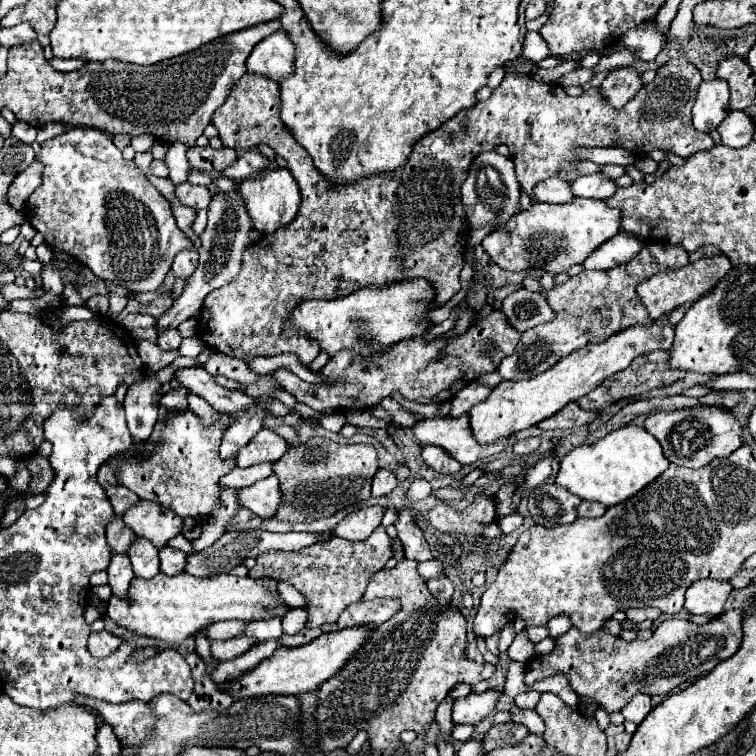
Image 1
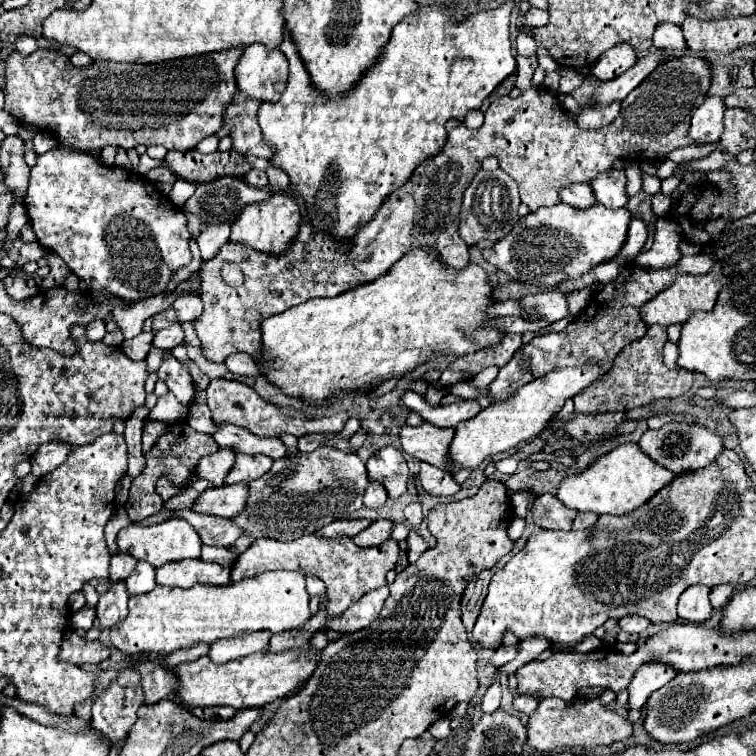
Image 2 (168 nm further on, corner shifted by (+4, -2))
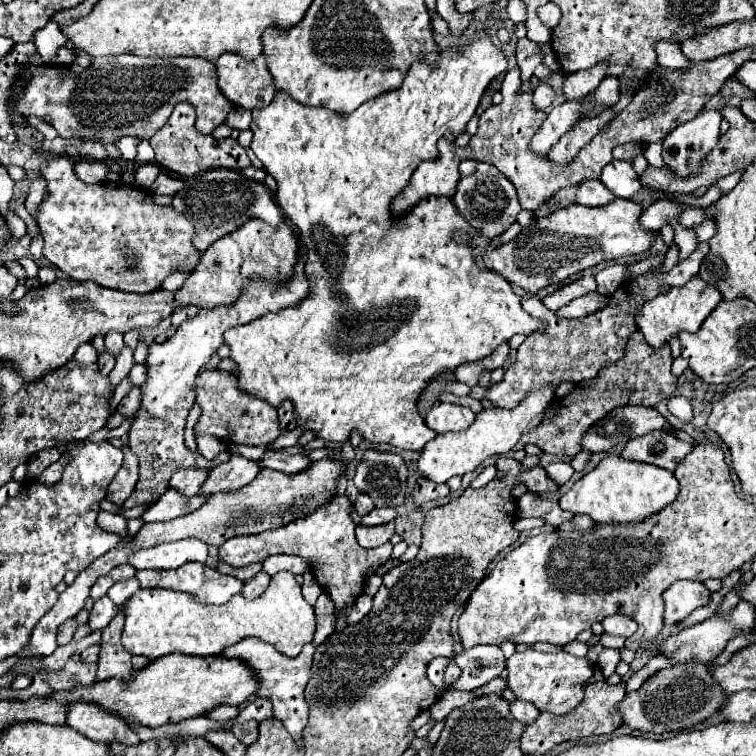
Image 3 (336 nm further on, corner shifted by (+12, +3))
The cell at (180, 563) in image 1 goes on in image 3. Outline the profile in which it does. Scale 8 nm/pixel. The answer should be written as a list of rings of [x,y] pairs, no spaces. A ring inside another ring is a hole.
[[[186,563],[170,571],[138,571],[136,579],[140,581],[142,589],[162,587],[162,589],[172,589],[172,591],[182,591],[182,593],[190,593],[192,597],[196,597],[200,603],[206,603],[206,605],[228,603],[234,595],[242,591],[242,585],[244,585],[244,581],[230,575],[222,575],[216,569],[210,569],[208,565],[202,565],[202,563]]]

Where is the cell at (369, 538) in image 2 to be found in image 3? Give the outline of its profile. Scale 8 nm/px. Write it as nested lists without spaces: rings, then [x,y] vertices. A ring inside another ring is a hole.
[[[394,523],[380,525],[380,527],[364,527],[364,525],[356,527],[356,539],[366,549],[384,545],[386,541],[390,541],[392,535],[394,535]]]

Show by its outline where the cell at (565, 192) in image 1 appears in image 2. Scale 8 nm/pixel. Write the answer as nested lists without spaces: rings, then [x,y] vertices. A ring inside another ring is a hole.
[[[570,184],[568,188],[562,188],[560,190],[560,202],[574,206],[574,208],[588,208],[588,206],[596,204],[588,184]]]

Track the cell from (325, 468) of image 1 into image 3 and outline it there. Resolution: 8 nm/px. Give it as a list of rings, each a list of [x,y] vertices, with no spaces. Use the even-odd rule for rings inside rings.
[[[324,457],[322,461],[314,461],[306,471],[296,475],[286,475],[276,469],[262,469],[260,475],[248,483],[248,487],[242,487],[240,491],[230,493],[216,493],[198,507],[194,513],[188,513],[184,517],[176,517],[172,521],[164,523],[146,523],[140,527],[138,535],[134,537],[136,549],[148,549],[160,543],[180,541],[180,539],[200,539],[206,545],[222,545],[230,537],[238,535],[254,535],[264,533],[268,529],[282,527],[290,521],[296,521],[300,517],[306,517],[308,513],[316,511],[316,507],[324,505],[328,499],[336,495],[336,483],[338,477],[346,471],[346,465],[340,461],[332,461]]]

